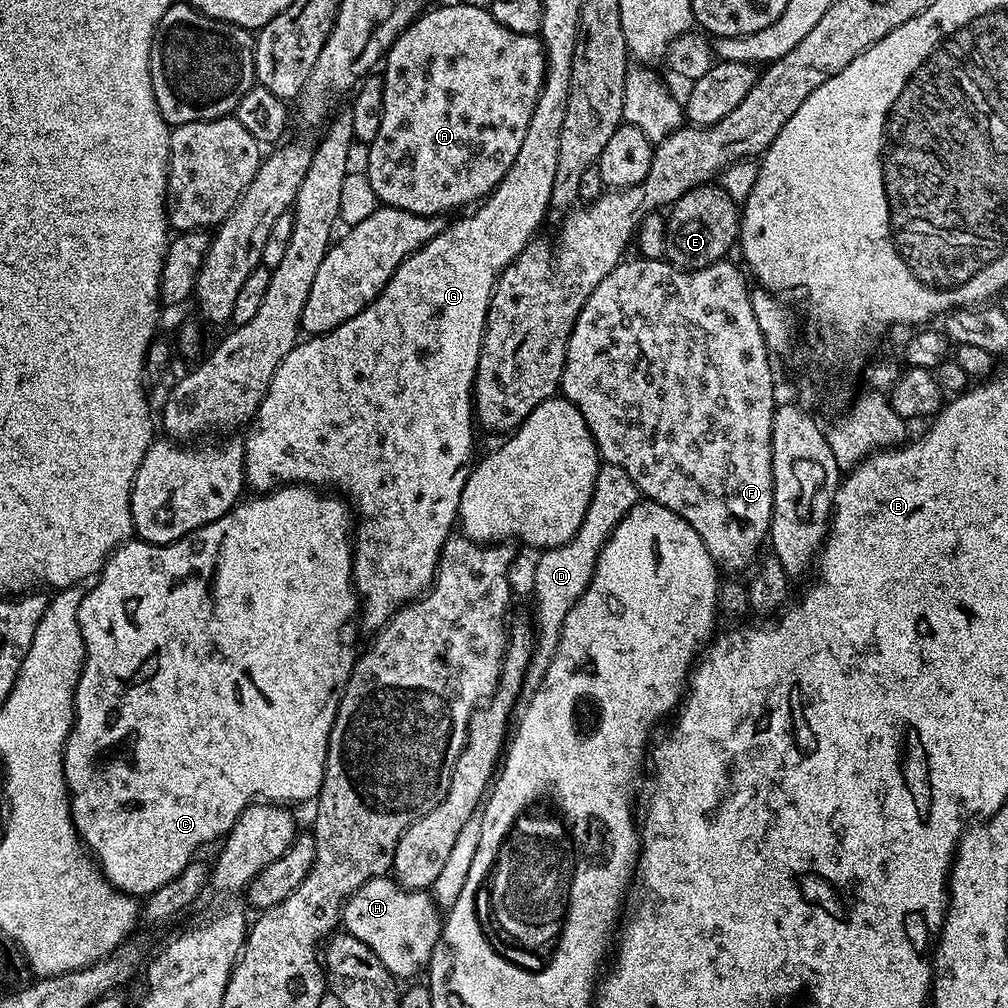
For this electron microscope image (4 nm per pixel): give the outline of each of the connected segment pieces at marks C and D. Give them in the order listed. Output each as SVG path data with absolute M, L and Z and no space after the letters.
M287 484L263 494L253 495L251 498L253 500L241 499L236 507L228 511L222 518L194 530L189 536L184 536L172 544L147 544L145 540L139 538L124 541L119 548L112 551L108 561L104 563L104 567L95 577L94 583L91 585L93 588L89 587L86 595L82 598L82 606L78 606L78 626L82 630L82 642L84 643L84 669L80 672L80 681L76 687L76 721L72 724L72 732L64 747L64 780L68 784L70 793L72 821L85 849L94 857L95 863L108 877L108 880L128 896L147 898L154 890L166 886L166 882L178 878L178 874L182 874L182 870L186 870L186 866L199 853L196 851L203 844L208 844L211 840L216 839L219 841L228 835L228 831L234 826L236 819L248 809L249 804L261 800L279 802L281 805L288 806L298 803L299 800L315 801L320 794L320 787L324 781L324 767L328 757L330 730L334 726L334 718L340 705L340 696L344 693L344 687L348 685L348 680L352 676L352 665L358 659L358 647L356 648L358 597L356 585L352 583L354 516L349 505L339 495L325 494L315 487L303 484Z
M601 463L594 484L594 494L590 498L586 518L582 518L582 526L578 526L578 534L562 546L545 548L539 553L540 561L532 572L532 592L536 595L536 620L534 619L534 655L532 663L528 665L529 681L539 682L544 679L548 661L556 653L560 642L560 631L566 622L566 614L570 614L578 598L582 598L582 594L590 586L598 554L610 538L614 526L622 522L624 515L637 502L638 493L630 474L613 464Z

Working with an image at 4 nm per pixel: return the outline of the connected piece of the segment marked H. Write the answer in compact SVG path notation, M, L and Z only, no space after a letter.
M391 875L376 876L344 901L342 928L347 935L366 942L391 976L411 981L432 961L442 929L442 909L427 891L401 888Z

